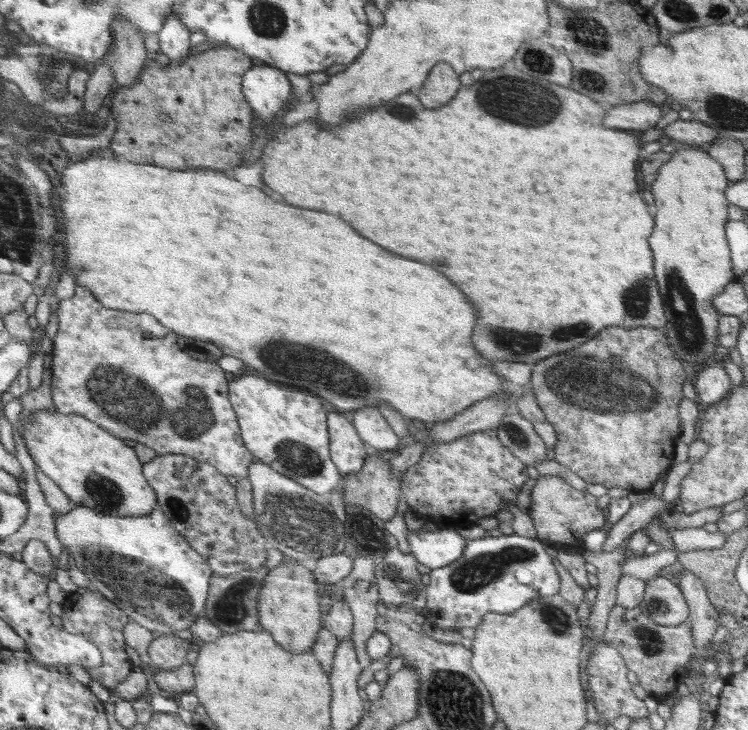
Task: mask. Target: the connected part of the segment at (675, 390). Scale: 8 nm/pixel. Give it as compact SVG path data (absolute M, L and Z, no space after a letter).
M659 328L604 330L604 334L600 334L596 342L588 342L588 346L538 361L533 365L530 379L531 392L546 421L556 431L554 460L587 483L602 484L607 489L626 488L630 492L650 488L672 462L674 442L680 436L678 404L684 398L684 382L684 368Z

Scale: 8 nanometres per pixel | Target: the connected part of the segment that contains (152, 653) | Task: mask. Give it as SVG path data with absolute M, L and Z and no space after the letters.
M160 635L150 642L147 653L155 670L171 671L186 662L186 653L192 647L188 636Z

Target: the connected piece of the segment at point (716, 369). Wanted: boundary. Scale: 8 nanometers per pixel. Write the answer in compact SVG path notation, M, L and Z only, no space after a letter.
M719 359L710 362L710 364L704 364L702 370L698 371L695 384L696 400L703 407L716 404L716 402L724 400L732 392L732 386L730 377Z

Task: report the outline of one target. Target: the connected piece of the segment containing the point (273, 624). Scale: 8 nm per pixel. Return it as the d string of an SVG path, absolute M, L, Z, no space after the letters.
M286 557L279 566L270 569L264 576L264 584L256 600L260 629L270 632L284 650L290 650L294 654L312 651L318 630L322 628L316 581L303 564Z

